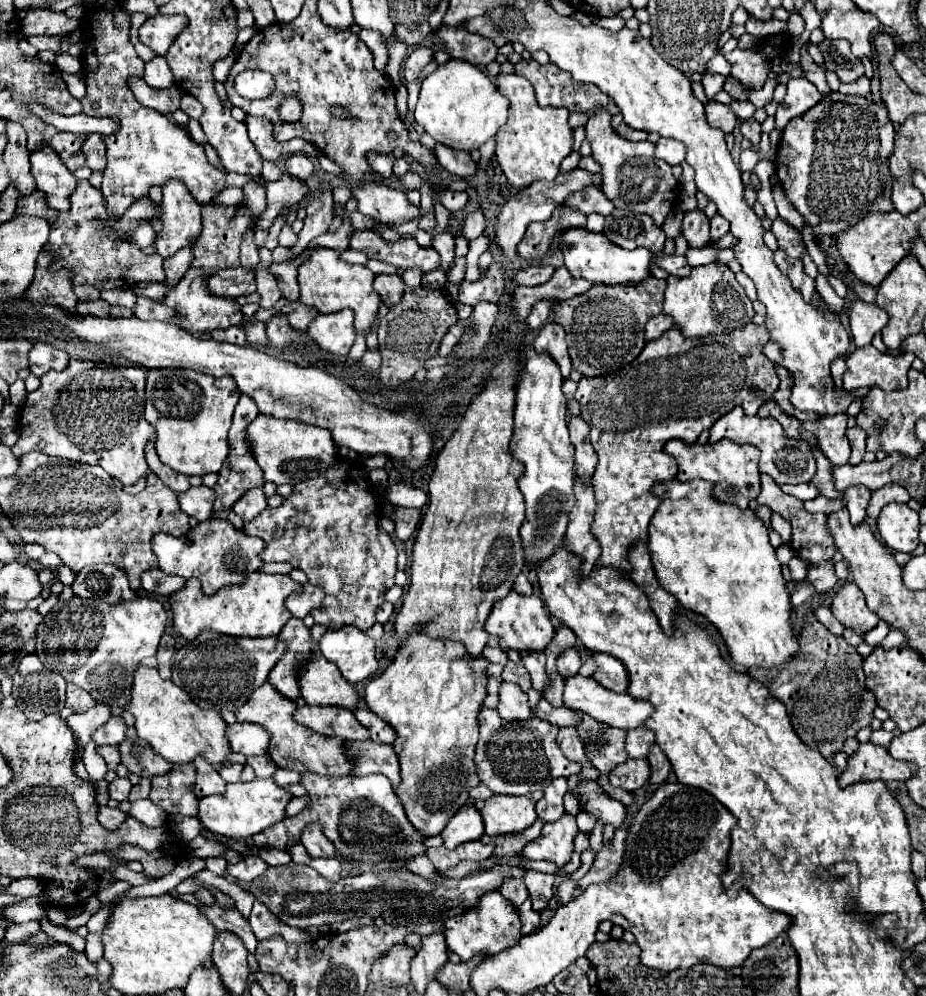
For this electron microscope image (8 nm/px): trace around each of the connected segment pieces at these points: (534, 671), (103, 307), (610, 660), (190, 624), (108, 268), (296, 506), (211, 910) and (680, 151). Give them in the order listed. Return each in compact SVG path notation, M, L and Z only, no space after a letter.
M520 651L520 659L524 663L524 667L528 669L530 677L532 677L532 687L536 691L544 691L546 687L546 669L544 669L544 663L546 663L546 657L544 653L538 653L538 651Z
M104 299L96 301L80 301L76 307L78 315L94 315L94 317L110 317L110 303Z
M606 653L594 655L594 661L596 661L596 671L594 671L592 679L608 691L624 693L626 691L626 667L622 667L622 663L618 663L618 659L614 659L612 655L606 655Z
M250 573L242 585L230 585L218 595L204 595L198 579L188 579L186 587L170 597L174 613L174 629L188 641L196 639L204 629L212 629L236 637L270 637L292 617L286 609L286 599L292 593L302 593L302 585L296 583L290 575L266 575Z
M82 179L78 181L78 191L74 191L70 199L70 209L68 211L54 211L46 203L46 195L42 191L32 191L30 195L22 195L16 205L18 215L38 215L44 217L48 223L62 219L62 223L52 223L50 225L50 239L46 243L46 251L58 253L60 259L52 265L52 269L68 267L76 271L74 283L86 283L94 285L100 291L108 289L132 289L134 285L142 281L152 281L152 283L166 283L166 273L162 267L162 257L160 255L146 255L134 241L130 241L130 235L136 227L140 227L144 221L158 219L162 215L160 205L156 205L150 197L136 199L130 209L120 219L108 217L106 213L106 199L100 189L92 187L90 181Z
M340 461L336 467L320 475L318 479L296 485L292 497L288 497L278 509L262 511L254 521L244 525L244 533L260 537L266 547L262 551L262 561L286 561L292 567L304 571L308 581L322 587L326 597L322 607L312 611L316 623L322 623L328 631L338 631L346 625L354 625L360 631L370 629L376 623L376 609L384 603L384 593L394 585L396 575L396 547L388 533L378 529L380 507L370 495L370 481L362 475L358 463Z
M212 905L212 907L200 907L200 913L216 927L216 929L226 929L226 931L232 931L236 933L246 949L250 953L256 951L256 945L258 945L258 939L254 937L254 933L250 931L250 925L248 925L248 919L242 917L242 913L238 911L222 911L218 905Z
M660 137L660 141L656 143L656 155L658 159L664 159L668 165L680 165L686 157L686 147L676 139Z

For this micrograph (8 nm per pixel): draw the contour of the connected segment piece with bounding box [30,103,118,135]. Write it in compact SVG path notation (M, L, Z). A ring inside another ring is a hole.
M32 103L30 105L30 113L34 113L36 117L40 117L42 121L54 125L58 131L70 131L70 133L114 133L118 129L114 119L98 119L98 117L90 117L90 115L60 115L40 103Z

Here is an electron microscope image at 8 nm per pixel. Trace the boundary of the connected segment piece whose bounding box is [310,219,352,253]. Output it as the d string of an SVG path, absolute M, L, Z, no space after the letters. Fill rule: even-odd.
M343 219L343 224L336 233L328 233L328 235L320 235L320 239L316 239L314 243L310 243L310 247L314 245L326 245L326 247L332 247L336 251L346 251L348 249L348 241L350 241L350 235L352 235L352 227L348 223L348 219Z

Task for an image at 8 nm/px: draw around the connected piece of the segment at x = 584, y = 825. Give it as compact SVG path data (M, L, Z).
M578 811L578 815L576 815L576 819L578 819L578 827L580 827L580 831L584 831L584 833L590 833L592 829L594 829L594 823L596 823L596 817L592 815L592 813L588 813L588 811Z

